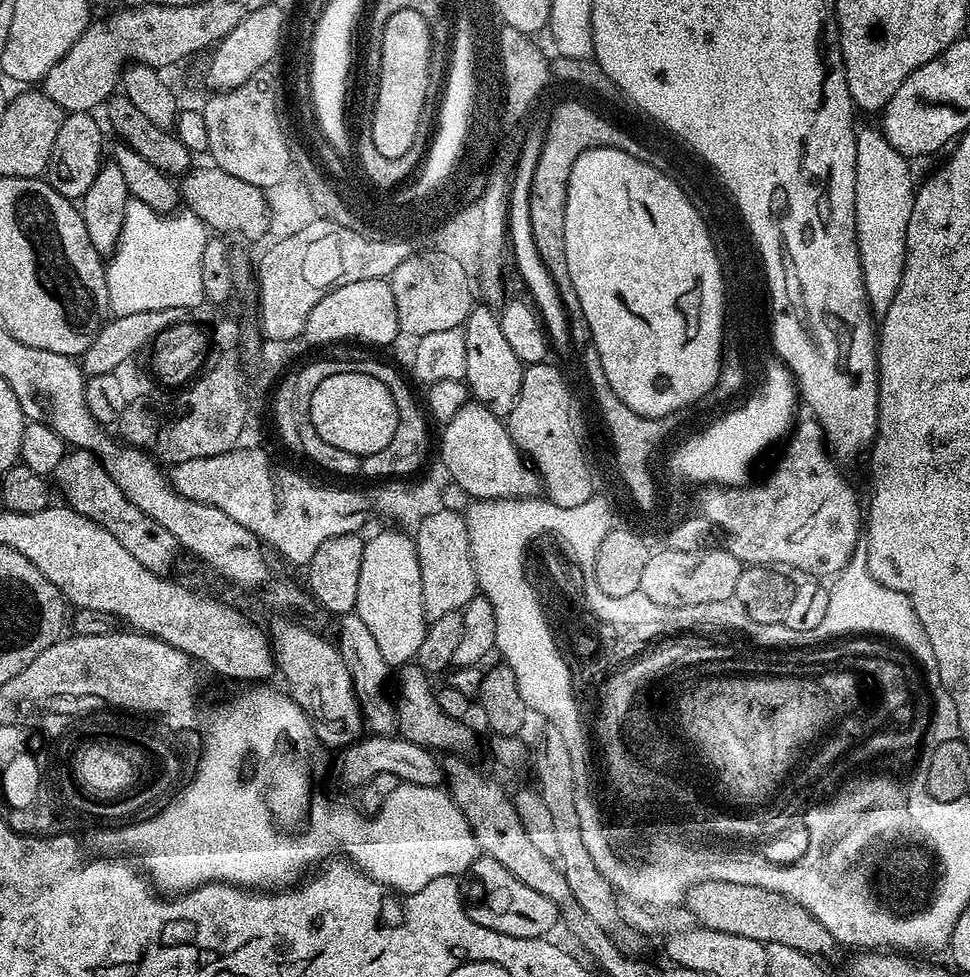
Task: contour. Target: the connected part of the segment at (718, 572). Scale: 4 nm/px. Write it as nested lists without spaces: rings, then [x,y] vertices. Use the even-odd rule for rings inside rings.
[[[705,546],[698,550],[670,550],[665,547],[661,552],[653,551],[646,562],[646,570],[642,570],[642,582],[640,590],[658,606],[698,606],[706,602],[722,602],[732,600],[736,595],[738,578],[742,571],[740,560],[734,554],[730,554],[727,547]]]

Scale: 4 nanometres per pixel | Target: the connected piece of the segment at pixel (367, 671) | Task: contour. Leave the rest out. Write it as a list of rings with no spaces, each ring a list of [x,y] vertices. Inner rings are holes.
[[[355,612],[339,619],[338,638],[336,645],[346,668],[350,670],[354,682],[355,694],[359,700],[360,712],[363,714],[364,725],[371,735],[390,736],[397,733],[396,710],[393,701],[384,694],[383,684],[390,672],[390,666],[382,658],[378,642],[371,637],[370,630]]]

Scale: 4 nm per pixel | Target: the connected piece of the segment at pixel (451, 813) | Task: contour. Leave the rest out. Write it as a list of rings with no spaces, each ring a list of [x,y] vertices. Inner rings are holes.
[[[402,782],[398,790],[390,794],[388,801],[374,815],[379,820],[384,820],[384,828],[376,828],[376,836],[384,836],[384,844],[392,844],[392,860],[376,860],[376,868],[366,869],[364,875],[371,880],[377,880],[385,888],[401,894],[417,892],[422,890],[422,886],[434,882],[434,878],[458,876],[462,871],[465,873],[479,855],[480,851],[469,824],[443,787],[427,788]]]

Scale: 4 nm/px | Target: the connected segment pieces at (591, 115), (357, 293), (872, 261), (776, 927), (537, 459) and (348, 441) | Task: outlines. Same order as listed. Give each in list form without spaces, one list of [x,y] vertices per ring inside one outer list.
[[[568,100],[553,110],[546,123],[544,143],[540,145],[528,195],[530,234],[534,234],[534,246],[538,252],[566,252],[566,194],[570,170],[574,170],[577,158],[591,148],[617,148],[648,163],[652,156],[648,156],[648,151],[640,152],[640,143],[637,137],[623,132],[618,125],[611,124],[606,117],[599,116],[594,109],[576,100]]]
[[[387,279],[341,283],[321,298],[306,318],[303,339],[312,344],[331,340],[361,340],[364,344],[388,344],[401,335],[394,294]]]
[[[861,127],[856,134],[856,177],[854,178],[854,210],[856,241],[864,275],[868,303],[876,314],[888,311],[894,294],[902,282],[906,262],[906,230],[914,206],[914,183],[909,157],[903,156],[884,137],[879,127]]]
[[[708,881],[696,885],[687,895],[686,908],[692,911],[697,925],[710,930],[722,930],[742,938],[754,938],[762,945],[785,944],[807,956],[821,958],[838,948],[836,939],[790,896],[766,890],[761,886],[738,885],[737,882]]]
[[[552,362],[529,364],[524,370],[522,390],[518,390],[518,398],[506,417],[508,436],[535,468],[543,495],[560,505],[581,504],[588,496],[588,472],[584,472],[574,429],[568,424],[568,400],[559,374],[552,372]]]
[[[342,373],[323,378],[313,392],[309,414],[312,415],[314,428],[326,443],[348,450],[361,458],[375,454],[378,450],[386,450],[390,438],[394,438],[394,430],[398,430],[398,410],[394,406],[394,398],[390,390],[386,390],[386,386],[378,382],[378,378],[370,378],[370,374]]]

